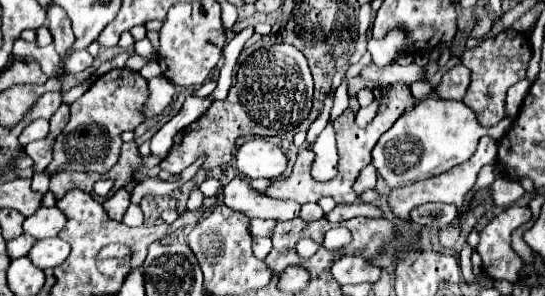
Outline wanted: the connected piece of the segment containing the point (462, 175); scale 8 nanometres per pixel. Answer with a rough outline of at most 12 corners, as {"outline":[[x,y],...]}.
{"outline":[[481,138],[461,166],[429,180],[391,190],[387,202],[399,218],[425,202],[451,202],[463,196],[479,170],[493,164],[497,142]]}

